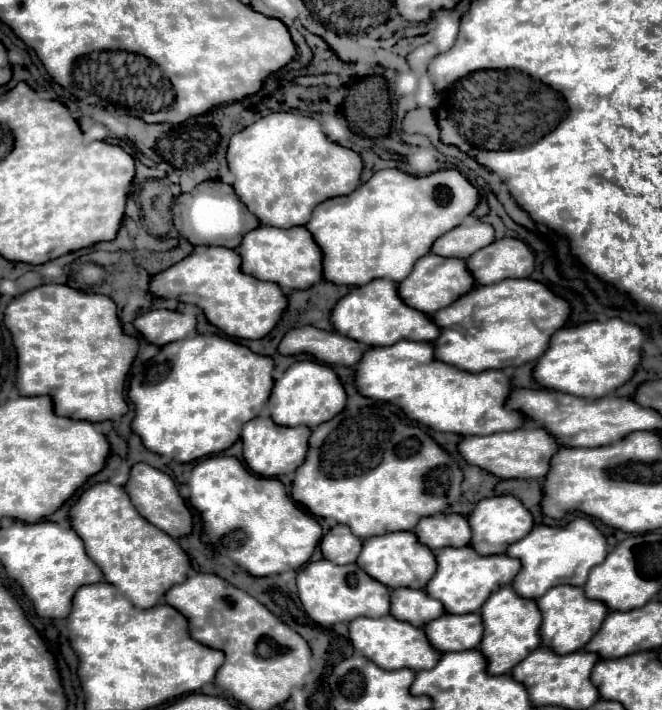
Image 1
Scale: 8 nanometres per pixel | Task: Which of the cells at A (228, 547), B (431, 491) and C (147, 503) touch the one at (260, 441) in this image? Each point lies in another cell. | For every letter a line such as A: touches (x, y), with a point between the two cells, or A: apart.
A: touches (255, 474)
B: touches (305, 454)
C: apart

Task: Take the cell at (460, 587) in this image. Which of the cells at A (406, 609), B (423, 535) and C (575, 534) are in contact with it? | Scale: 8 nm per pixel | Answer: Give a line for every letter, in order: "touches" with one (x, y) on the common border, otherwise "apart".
A: touches (434, 599)
B: touches (451, 547)
C: touches (519, 566)

